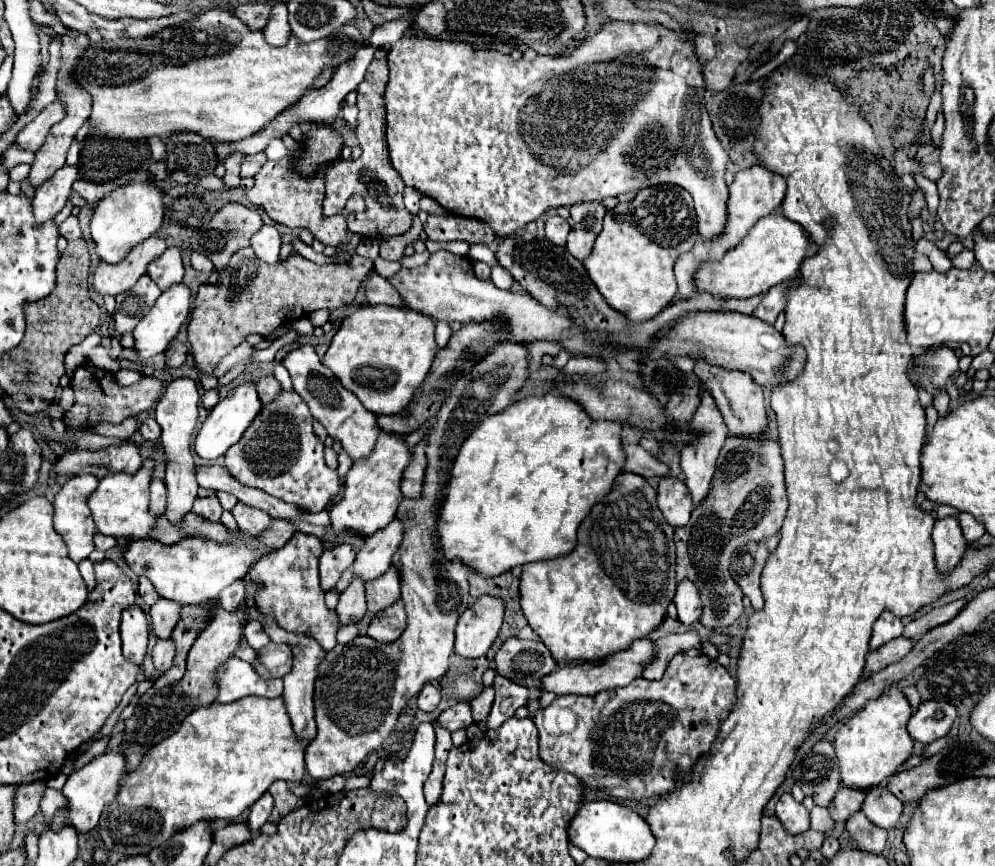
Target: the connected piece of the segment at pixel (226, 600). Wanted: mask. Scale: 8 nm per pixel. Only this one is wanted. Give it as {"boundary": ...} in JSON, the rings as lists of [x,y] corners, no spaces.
{"boundary":[[[238,580],[232,586],[228,586],[218,598],[218,602],[222,602],[224,610],[230,610],[230,612],[238,610],[244,604],[244,600],[246,600],[246,584],[244,584],[244,580]]]}

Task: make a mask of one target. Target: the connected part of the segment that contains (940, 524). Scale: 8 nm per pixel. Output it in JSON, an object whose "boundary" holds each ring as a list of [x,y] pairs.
{"boundary":[[[948,516],[942,520],[938,518],[934,522],[932,542],[936,548],[936,564],[938,564],[938,570],[942,570],[942,572],[952,570],[960,562],[960,558],[968,546],[966,540],[962,538],[962,530],[954,516]]]}

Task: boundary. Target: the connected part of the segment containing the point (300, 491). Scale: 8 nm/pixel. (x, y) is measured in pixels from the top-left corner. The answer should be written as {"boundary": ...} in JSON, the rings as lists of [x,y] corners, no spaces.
{"boundary":[[[280,390],[278,396],[274,398],[274,402],[262,406],[262,410],[256,414],[252,424],[242,434],[242,438],[234,446],[230,446],[230,450],[226,452],[224,460],[226,460],[228,472],[238,482],[242,482],[246,486],[252,486],[252,488],[258,488],[258,490],[264,490],[266,494],[276,496],[284,502],[292,502],[292,504],[302,506],[310,512],[324,510],[330,496],[336,496],[336,492],[338,492],[340,476],[338,476],[336,470],[330,470],[326,466],[326,462],[324,462],[324,444],[312,432],[312,422],[314,422],[314,418],[312,418],[306,402],[292,390]]]}

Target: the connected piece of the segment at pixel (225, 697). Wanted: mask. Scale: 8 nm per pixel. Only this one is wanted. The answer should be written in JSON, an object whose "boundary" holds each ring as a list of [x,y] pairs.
{"boundary":[[[230,658],[224,662],[216,674],[214,684],[218,686],[216,702],[228,704],[234,700],[240,700],[244,696],[264,696],[264,698],[276,698],[282,694],[282,680],[262,680],[258,674],[254,674],[254,668],[238,658]]]}

